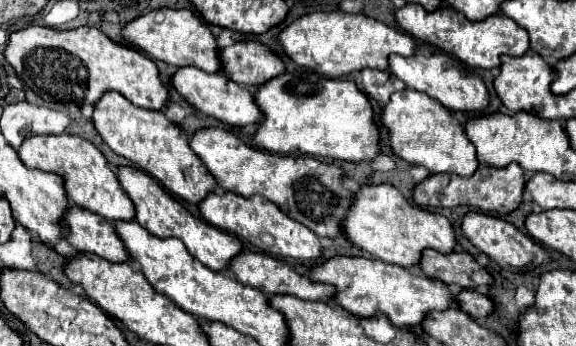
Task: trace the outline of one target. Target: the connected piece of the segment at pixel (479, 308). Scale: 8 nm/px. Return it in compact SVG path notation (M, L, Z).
M463 289L457 295L457 303L459 303L461 311L465 311L467 315L471 315L475 319L481 319L493 311L493 303L489 297L487 297L487 311L485 311L485 293L479 293L475 289Z

